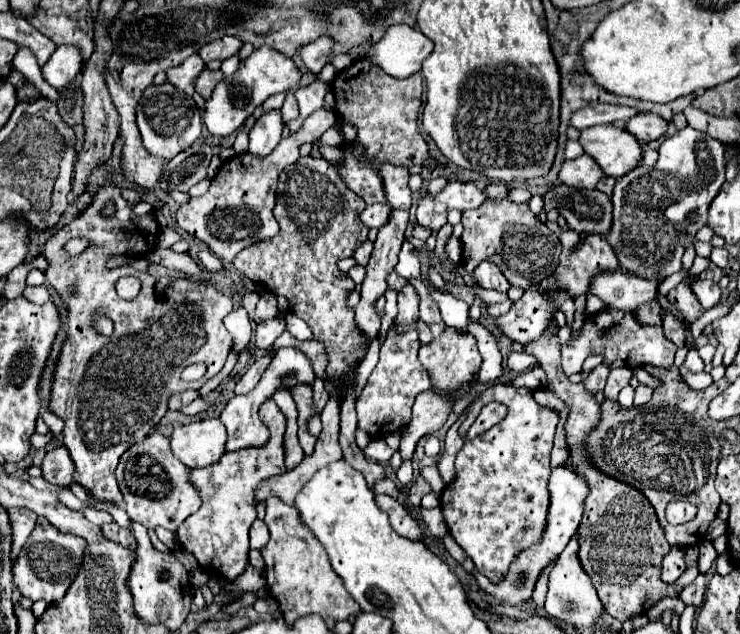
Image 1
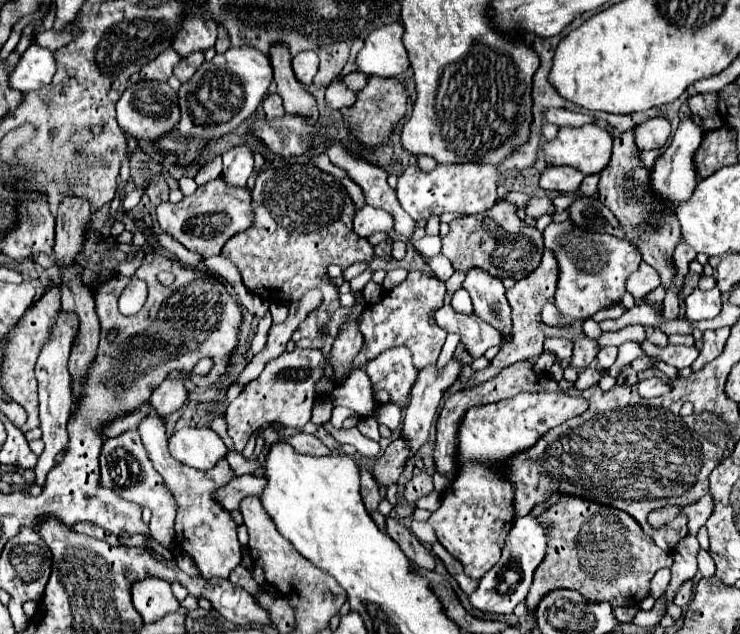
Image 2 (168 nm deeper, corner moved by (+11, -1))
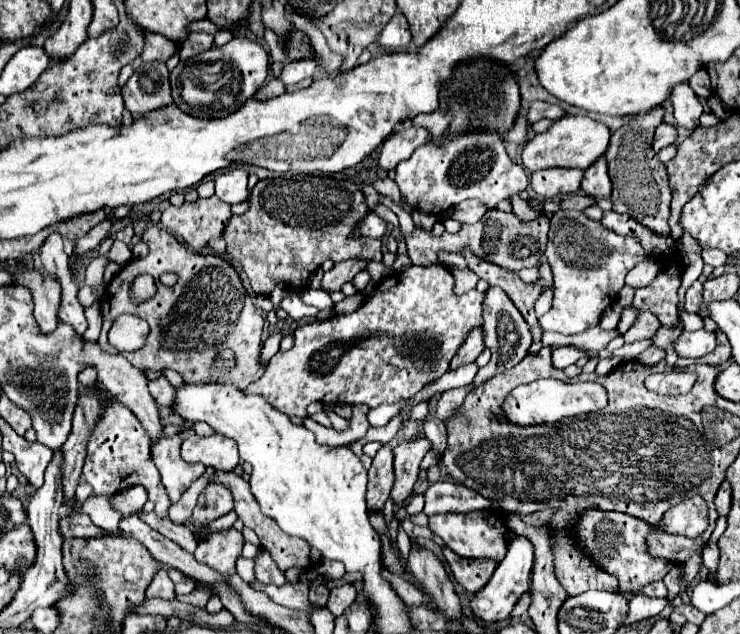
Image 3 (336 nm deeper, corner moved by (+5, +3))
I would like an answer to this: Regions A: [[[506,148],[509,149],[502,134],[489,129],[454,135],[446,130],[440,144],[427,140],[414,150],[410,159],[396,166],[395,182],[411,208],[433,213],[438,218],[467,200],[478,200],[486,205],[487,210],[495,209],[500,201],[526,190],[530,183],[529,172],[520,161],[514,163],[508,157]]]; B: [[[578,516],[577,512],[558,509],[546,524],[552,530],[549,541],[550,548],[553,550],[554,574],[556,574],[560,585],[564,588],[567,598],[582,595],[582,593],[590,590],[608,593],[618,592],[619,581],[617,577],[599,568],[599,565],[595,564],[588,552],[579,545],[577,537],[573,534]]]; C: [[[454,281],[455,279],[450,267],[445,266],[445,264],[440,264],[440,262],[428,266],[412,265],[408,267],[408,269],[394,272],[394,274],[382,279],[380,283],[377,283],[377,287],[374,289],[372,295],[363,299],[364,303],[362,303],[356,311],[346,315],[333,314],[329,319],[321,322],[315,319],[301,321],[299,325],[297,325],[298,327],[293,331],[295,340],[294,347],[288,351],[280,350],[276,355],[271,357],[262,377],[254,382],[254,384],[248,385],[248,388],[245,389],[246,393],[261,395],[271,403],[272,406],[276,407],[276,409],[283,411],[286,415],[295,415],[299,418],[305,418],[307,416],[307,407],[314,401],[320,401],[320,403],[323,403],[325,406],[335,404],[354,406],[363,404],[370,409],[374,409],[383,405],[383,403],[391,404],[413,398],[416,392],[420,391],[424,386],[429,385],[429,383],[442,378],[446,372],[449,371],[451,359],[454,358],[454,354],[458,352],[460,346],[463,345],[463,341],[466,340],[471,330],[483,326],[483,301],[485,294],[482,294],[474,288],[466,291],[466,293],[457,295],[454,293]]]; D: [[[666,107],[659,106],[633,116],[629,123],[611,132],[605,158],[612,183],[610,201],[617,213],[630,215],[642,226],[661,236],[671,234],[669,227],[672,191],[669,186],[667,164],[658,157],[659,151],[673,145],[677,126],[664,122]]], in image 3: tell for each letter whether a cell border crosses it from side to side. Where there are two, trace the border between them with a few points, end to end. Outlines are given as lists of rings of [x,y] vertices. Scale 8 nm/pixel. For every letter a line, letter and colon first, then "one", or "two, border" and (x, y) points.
A: one
B: one
C: one
D: two, border (663, 122), (655, 129), (652, 137), (651, 148), (657, 154)

